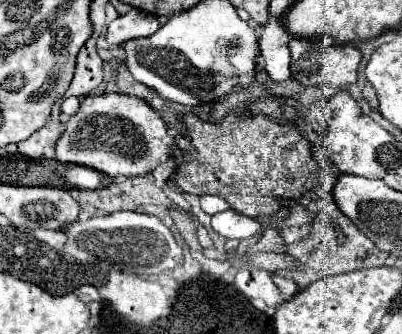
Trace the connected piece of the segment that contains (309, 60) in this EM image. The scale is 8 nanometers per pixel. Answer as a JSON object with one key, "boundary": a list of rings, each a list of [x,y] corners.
{"boundary":[[[291,39],[291,73],[303,85],[333,85],[349,87],[357,81],[357,67],[361,63],[361,51],[353,45],[335,45],[325,39]]]}

